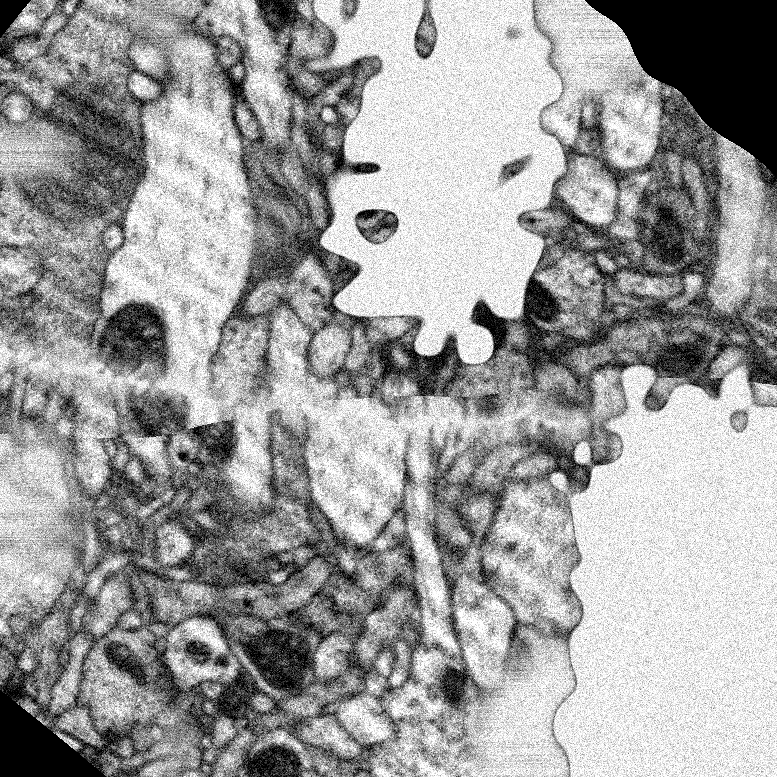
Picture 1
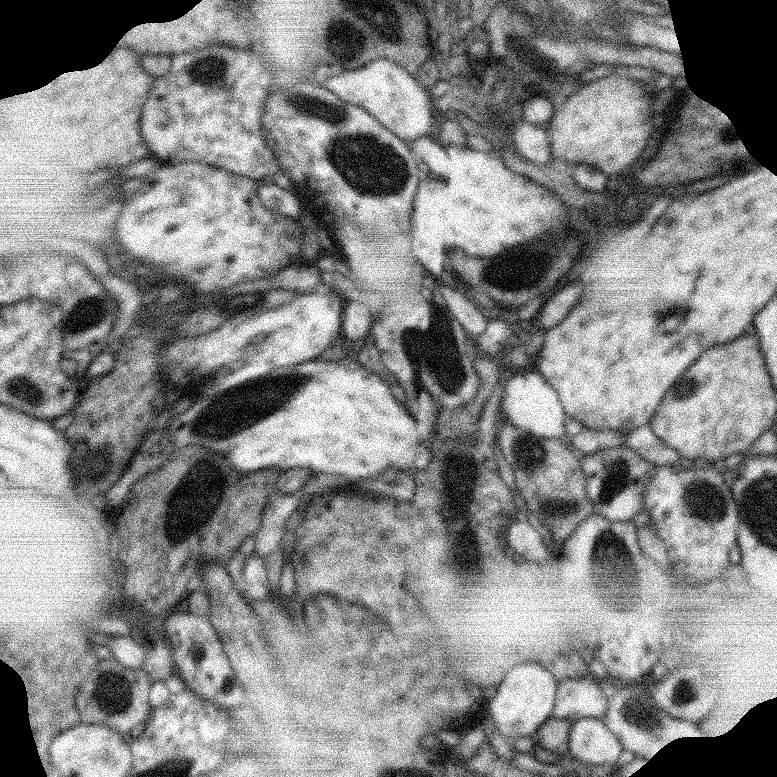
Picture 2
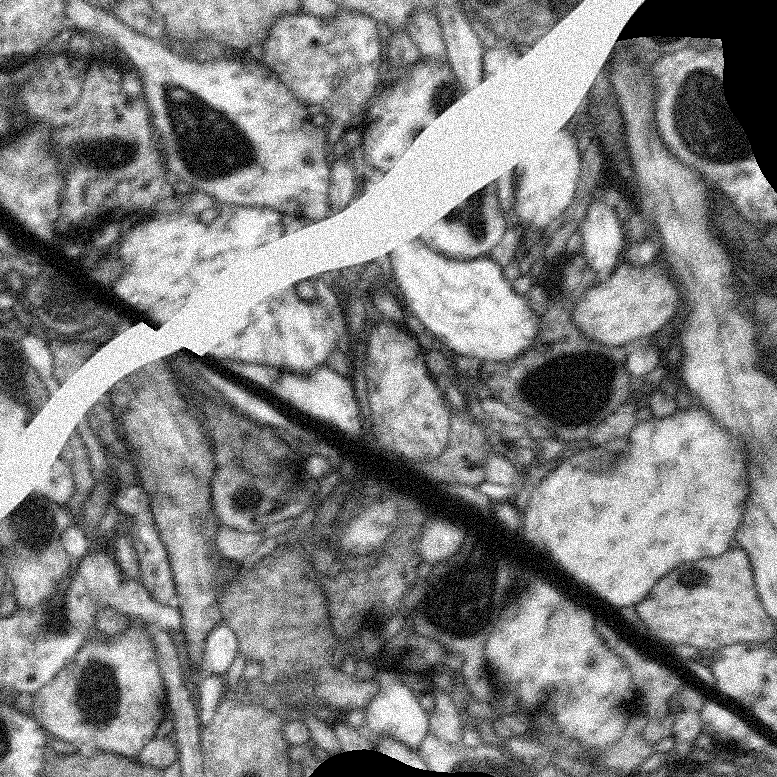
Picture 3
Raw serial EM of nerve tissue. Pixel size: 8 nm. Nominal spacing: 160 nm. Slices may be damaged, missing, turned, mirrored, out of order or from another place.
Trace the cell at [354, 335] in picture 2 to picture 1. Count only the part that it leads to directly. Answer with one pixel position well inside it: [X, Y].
[330, 348]

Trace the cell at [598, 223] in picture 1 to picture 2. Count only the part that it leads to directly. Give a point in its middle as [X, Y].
[398, 102]

